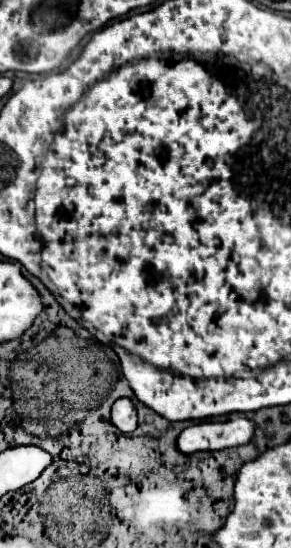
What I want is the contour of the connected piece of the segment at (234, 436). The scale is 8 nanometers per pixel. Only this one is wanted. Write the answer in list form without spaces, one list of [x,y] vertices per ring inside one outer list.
[[[240,417],[226,423],[196,423],[186,427],[178,439],[176,447],[184,455],[196,451],[218,451],[226,447],[246,445],[252,439],[252,421]]]

